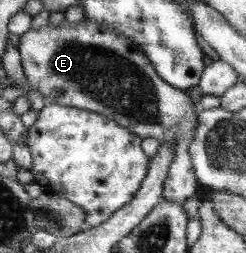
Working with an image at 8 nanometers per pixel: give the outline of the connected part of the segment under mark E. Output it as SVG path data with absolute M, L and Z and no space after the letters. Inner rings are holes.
M83 18L75 25L64 21L55 27L48 23L41 29L30 29L25 35L18 37L18 51L25 77L33 88L41 91L46 105L60 103L62 106L96 111L121 123L139 137L156 138L160 143L172 141L177 155L165 184L165 200L183 205L198 192L200 182L193 159L190 158L189 146L193 144L193 132L200 121L200 109L193 104L193 99L187 91L178 90L178 87L161 78L149 56L138 45L114 29L102 27L88 18Z

